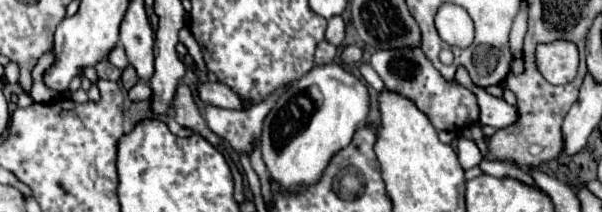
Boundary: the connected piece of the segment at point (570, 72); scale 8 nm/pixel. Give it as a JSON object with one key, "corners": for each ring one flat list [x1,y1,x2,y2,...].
{"corners":[[561,41,559,55,553,55,549,59,537,55,537,65,541,75,553,85,571,83,571,79,575,79,577,75,577,63,579,63,577,47,569,41]]}

